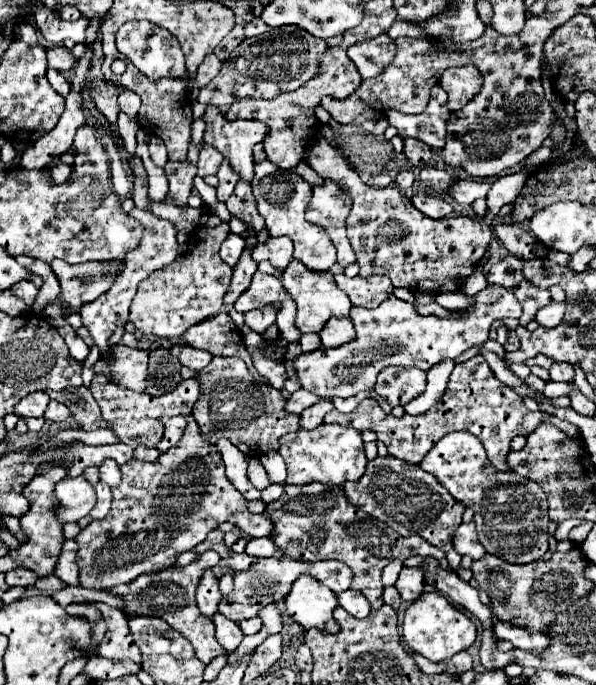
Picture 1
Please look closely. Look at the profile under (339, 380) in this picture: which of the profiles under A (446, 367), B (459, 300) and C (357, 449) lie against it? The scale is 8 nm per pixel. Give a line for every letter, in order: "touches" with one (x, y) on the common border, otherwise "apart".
A: touches (439, 362)
B: touches (469, 304)
C: apart

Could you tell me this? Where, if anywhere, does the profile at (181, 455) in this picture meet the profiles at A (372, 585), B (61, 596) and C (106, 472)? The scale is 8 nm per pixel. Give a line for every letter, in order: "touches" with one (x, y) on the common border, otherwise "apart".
A: touches (271, 521)
B: touches (90, 588)
C: touches (120, 477)

